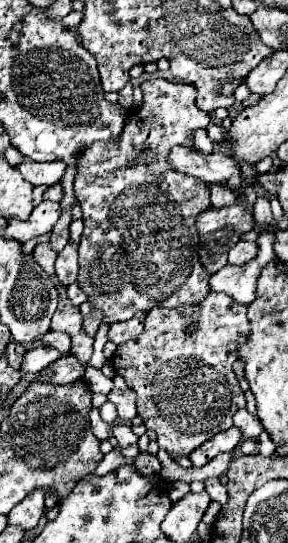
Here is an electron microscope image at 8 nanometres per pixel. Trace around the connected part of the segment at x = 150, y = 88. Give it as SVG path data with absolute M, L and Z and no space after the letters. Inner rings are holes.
M148 79L142 83L142 105L132 109L126 117L126 127L118 143L92 143L78 161L78 173L74 191L84 213L84 233L80 239L80 289L88 295L88 301L104 311L106 323L126 321L136 311L150 311L152 307L174 309L188 303L200 303L210 293L210 275L198 257L198 231L196 217L210 209L208 185L200 179L174 171L166 155L170 147L184 145L194 147L192 135L196 129L208 129L212 115L196 107L196 87L186 83L172 83L166 79ZM138 157L138 163L130 167L130 159Z

